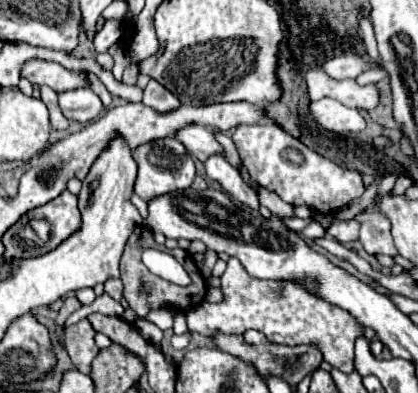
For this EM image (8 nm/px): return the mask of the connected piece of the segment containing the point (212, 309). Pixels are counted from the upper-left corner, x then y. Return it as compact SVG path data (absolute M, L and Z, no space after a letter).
M228 259L228 269L222 279L222 301L196 305L186 321L188 329L200 335L212 335L214 331L222 333L244 333L250 327L264 331L264 335L282 345L314 345L322 353L324 361L342 373L354 371L354 341L364 335L364 327L342 307L328 303L318 293L308 291L296 281L272 281L256 279L246 273L244 265L236 259Z

